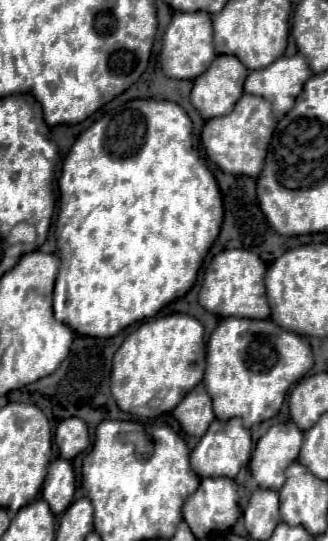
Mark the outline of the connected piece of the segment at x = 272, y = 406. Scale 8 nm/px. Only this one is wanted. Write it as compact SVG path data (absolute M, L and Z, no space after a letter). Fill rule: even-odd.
M224 318L208 340L204 386L210 392L218 420L226 422L238 416L250 428L278 414L290 384L298 382L312 364L310 346L298 334L278 328L270 318Z

